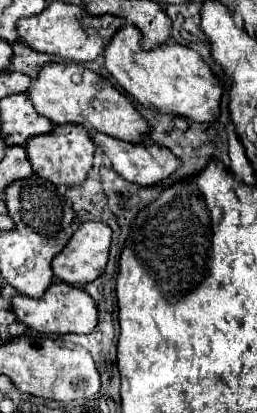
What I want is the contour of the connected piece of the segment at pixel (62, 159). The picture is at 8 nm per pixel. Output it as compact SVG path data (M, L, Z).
M59 124L49 134L37 134L37 138L29 138L25 146L29 154L29 162L33 172L39 178L45 178L57 186L75 186L81 184L93 166L93 152L95 144L89 138L89 132L79 124Z

